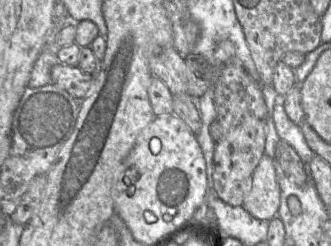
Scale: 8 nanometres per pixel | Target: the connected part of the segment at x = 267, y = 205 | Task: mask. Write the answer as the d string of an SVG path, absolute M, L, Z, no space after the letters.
M264 153L253 171L251 187L242 206L253 217L270 221L277 216L279 205L280 188L273 158Z

